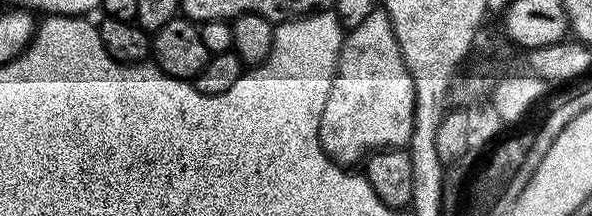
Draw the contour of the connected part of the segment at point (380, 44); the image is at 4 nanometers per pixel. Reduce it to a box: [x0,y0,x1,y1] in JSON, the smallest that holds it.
[319,26,415,166]

